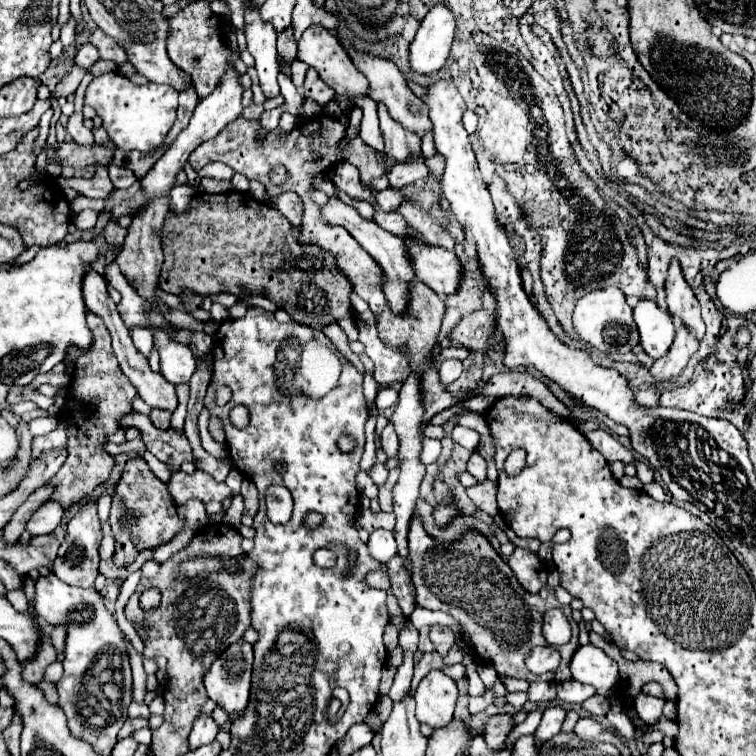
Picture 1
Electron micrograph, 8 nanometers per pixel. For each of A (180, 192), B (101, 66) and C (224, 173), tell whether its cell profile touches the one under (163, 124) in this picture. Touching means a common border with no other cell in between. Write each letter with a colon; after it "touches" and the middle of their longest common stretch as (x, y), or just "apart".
A: apart
B: touches (105, 73)
C: apart

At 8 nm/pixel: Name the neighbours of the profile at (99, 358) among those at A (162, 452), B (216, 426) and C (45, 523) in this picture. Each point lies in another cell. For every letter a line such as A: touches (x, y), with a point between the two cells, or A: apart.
A: touches (121, 418)
B: apart
C: touches (58, 502)

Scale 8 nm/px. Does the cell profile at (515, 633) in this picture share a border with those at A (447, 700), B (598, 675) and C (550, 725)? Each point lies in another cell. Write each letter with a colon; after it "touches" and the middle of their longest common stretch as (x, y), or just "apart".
A: apart
B: touches (570, 661)
C: apart

